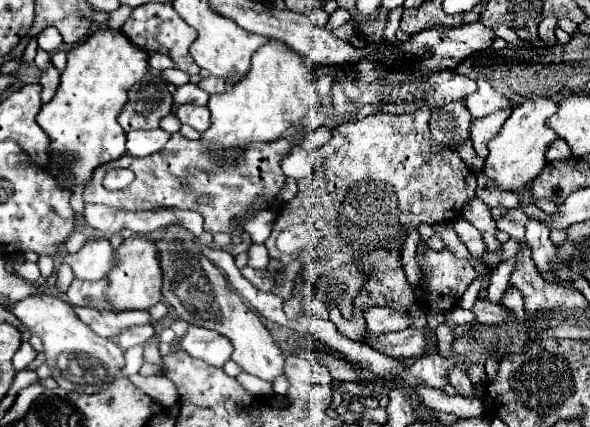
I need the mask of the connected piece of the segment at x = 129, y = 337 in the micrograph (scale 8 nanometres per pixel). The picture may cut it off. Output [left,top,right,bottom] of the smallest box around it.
[118,325,154,349]

